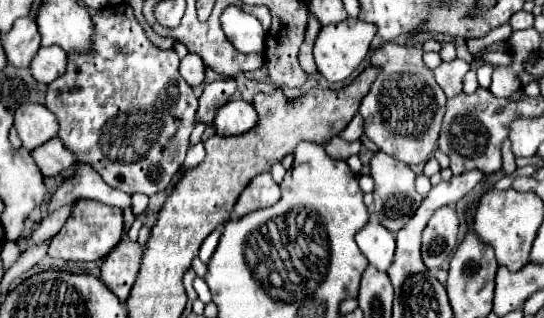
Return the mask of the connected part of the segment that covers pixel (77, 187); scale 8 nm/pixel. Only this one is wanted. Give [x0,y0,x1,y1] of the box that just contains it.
[47,164,131,214]

